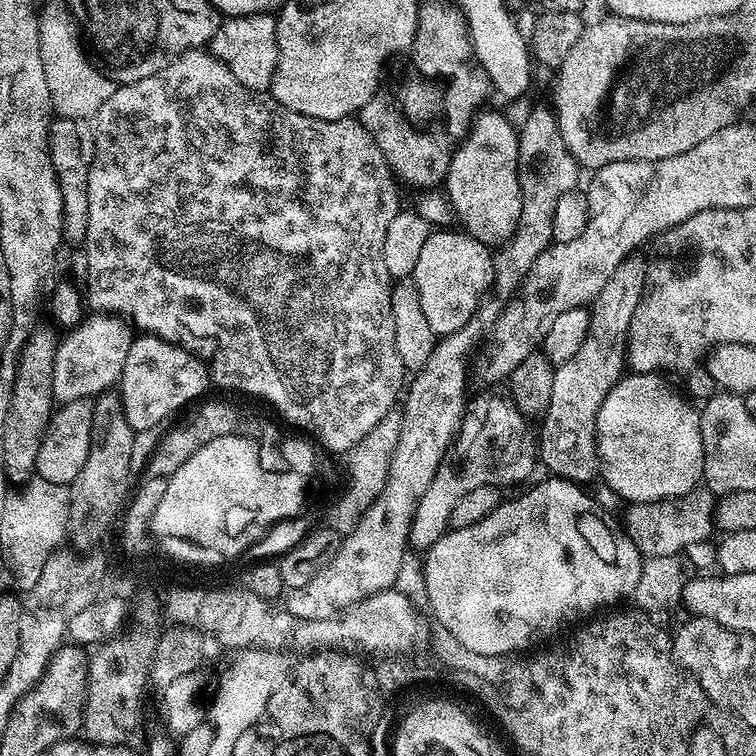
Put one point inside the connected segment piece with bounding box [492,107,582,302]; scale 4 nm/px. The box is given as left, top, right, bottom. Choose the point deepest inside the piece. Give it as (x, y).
(546, 168)

